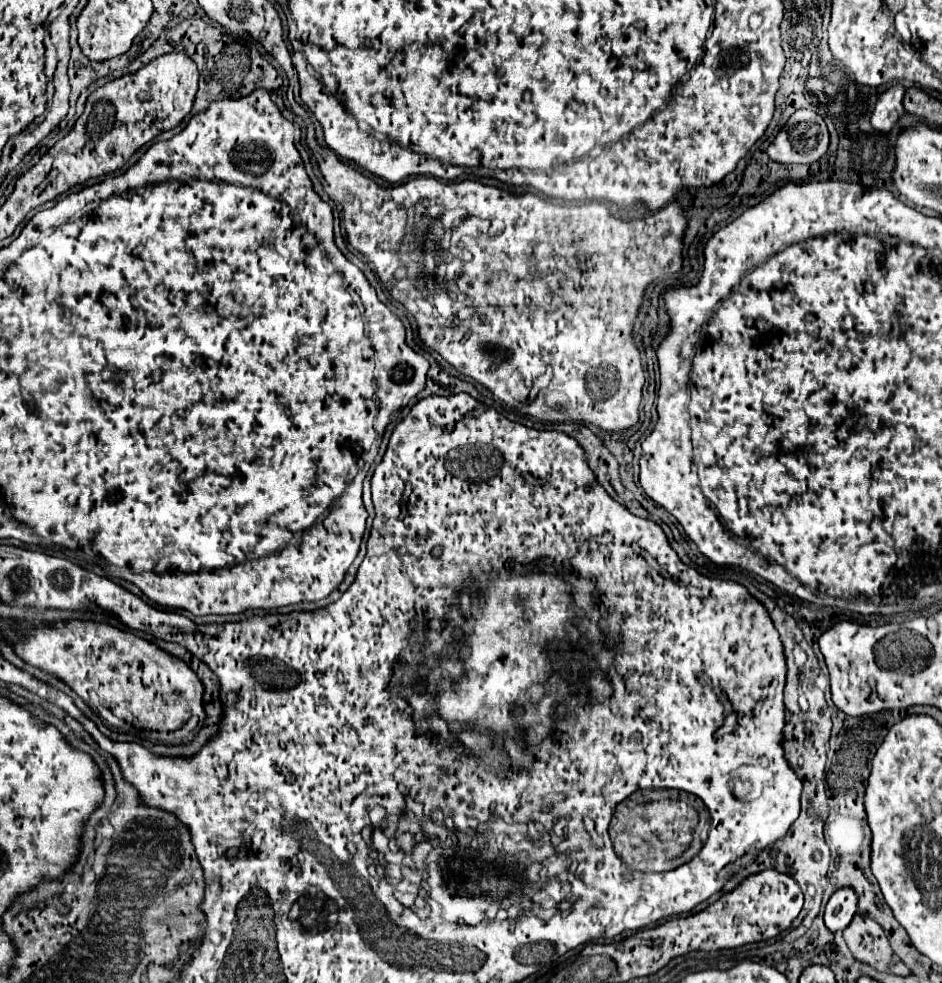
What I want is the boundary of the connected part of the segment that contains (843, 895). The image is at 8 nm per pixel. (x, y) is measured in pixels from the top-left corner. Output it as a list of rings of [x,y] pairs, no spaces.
[[[837,889],[825,907],[825,927],[833,933],[845,929],[851,923],[855,909],[857,895],[853,893],[853,889]]]

